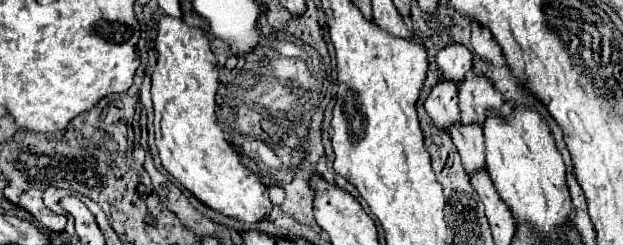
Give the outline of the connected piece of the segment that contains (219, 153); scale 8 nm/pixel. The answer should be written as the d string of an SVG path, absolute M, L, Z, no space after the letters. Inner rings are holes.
M162 17L158 23L158 39L156 39L158 63L152 73L152 101L154 101L154 139L160 153L160 161L164 169L186 187L202 205L242 223L260 223L272 211L272 203L268 199L268 189L262 181L248 171L236 151L224 139L222 129L216 123L214 107L216 107L216 91L218 91L218 59L210 51L210 41L202 33L202 29L188 27L182 19Z

